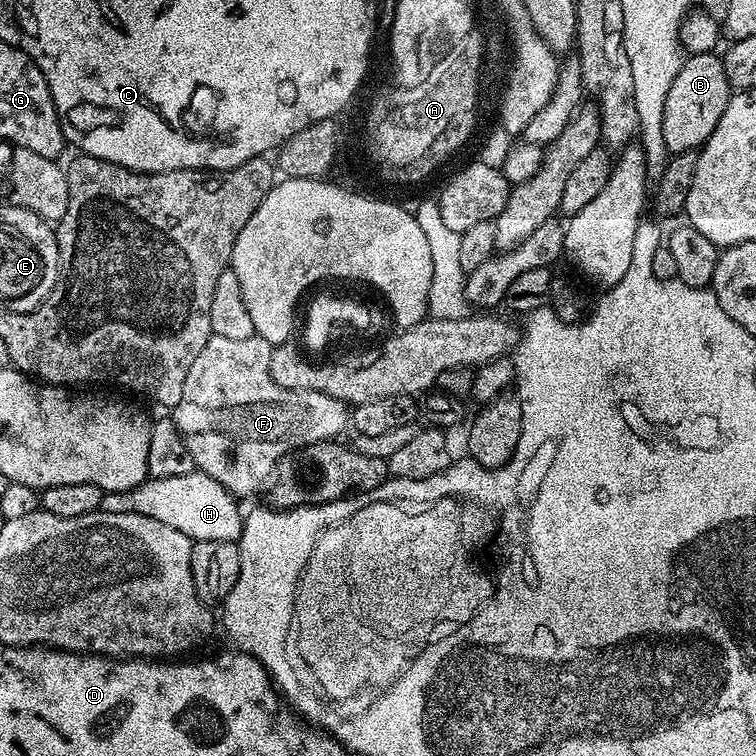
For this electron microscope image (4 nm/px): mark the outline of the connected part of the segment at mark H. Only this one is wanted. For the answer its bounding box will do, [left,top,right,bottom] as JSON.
[100,470,244,542]

